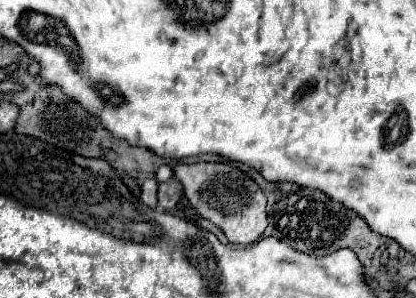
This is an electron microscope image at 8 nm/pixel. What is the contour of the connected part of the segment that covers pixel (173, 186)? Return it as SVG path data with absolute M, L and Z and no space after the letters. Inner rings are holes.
M171 177L169 181L159 183L159 193L157 193L159 205L157 207L163 209L163 211L169 211L169 209L173 209L179 203L181 195L183 195L183 187L181 187L179 179Z

